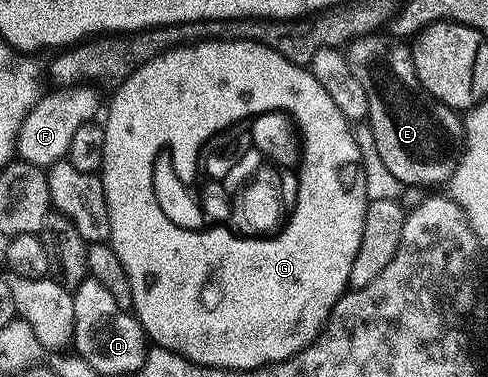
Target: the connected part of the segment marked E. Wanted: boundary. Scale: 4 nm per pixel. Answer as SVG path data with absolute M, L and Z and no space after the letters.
M380 31L358 37L346 46L345 56L349 67L353 67L353 75L357 75L357 83L361 83L361 87L365 87L365 95L369 95L366 120L371 126L377 152L381 155L382 162L389 167L390 174L395 175L404 187L450 182L459 166L459 158L463 155L463 117L445 103L437 101L433 95L429 95L425 87L421 87L417 71L413 67L411 45L406 40Z

